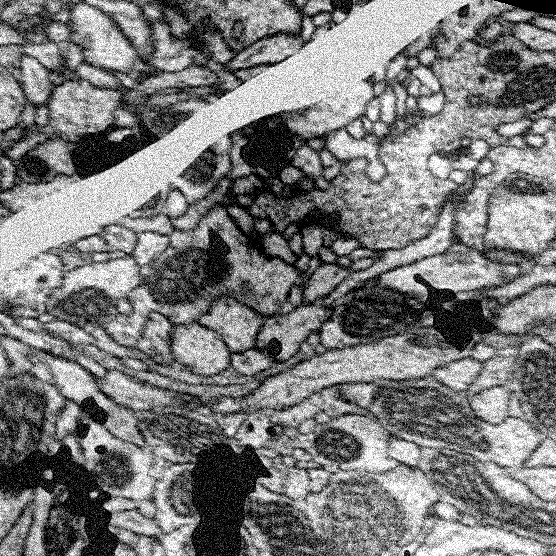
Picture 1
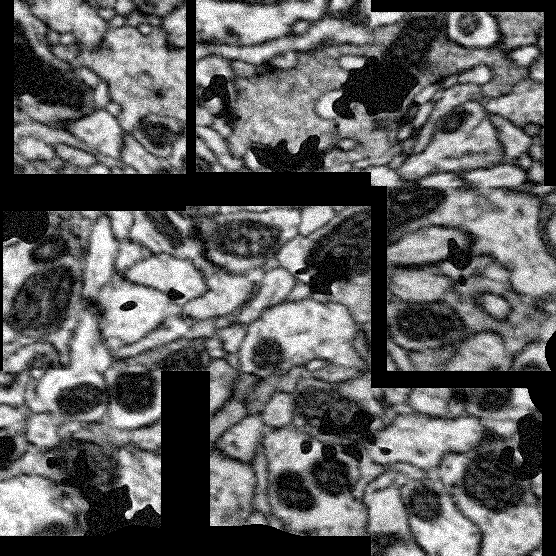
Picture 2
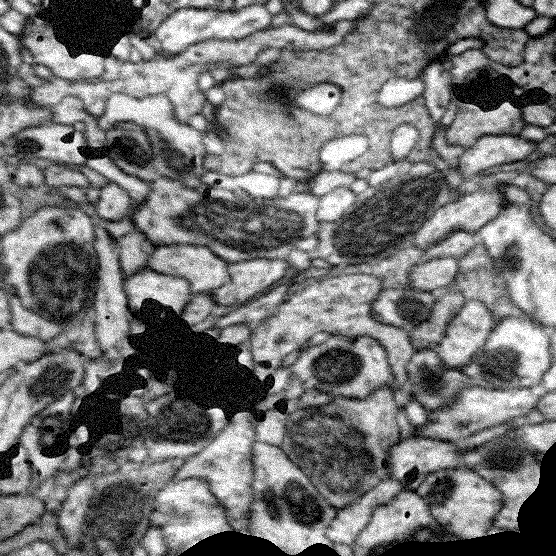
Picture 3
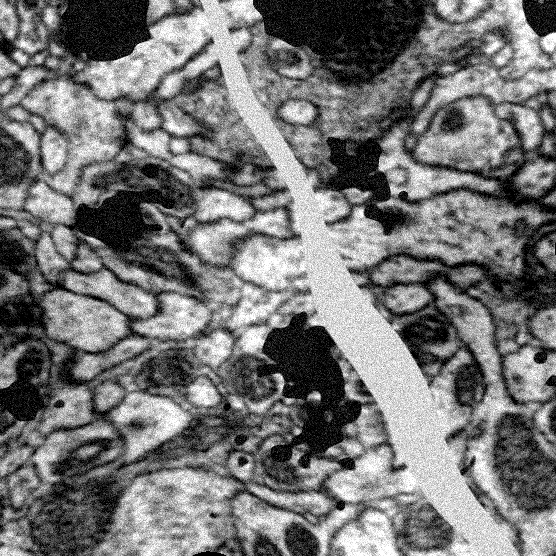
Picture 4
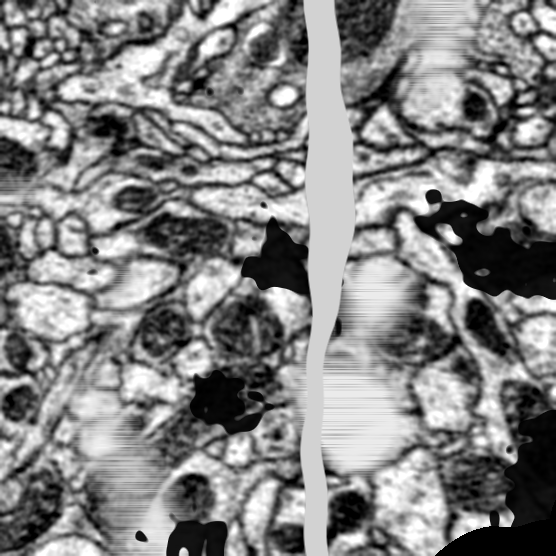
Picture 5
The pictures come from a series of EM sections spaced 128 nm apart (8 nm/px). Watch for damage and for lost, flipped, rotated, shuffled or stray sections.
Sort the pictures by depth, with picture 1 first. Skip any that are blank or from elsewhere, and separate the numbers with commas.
1, 3, 2, 4, 5

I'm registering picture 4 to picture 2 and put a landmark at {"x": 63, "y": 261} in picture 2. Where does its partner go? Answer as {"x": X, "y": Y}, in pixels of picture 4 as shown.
{"x": 20, "y": 282}

